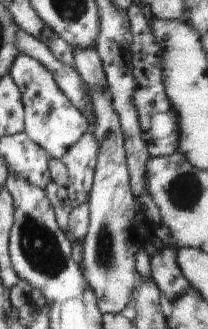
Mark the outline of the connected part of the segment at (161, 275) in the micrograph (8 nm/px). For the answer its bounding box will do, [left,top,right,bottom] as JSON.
[150,246,190,302]

